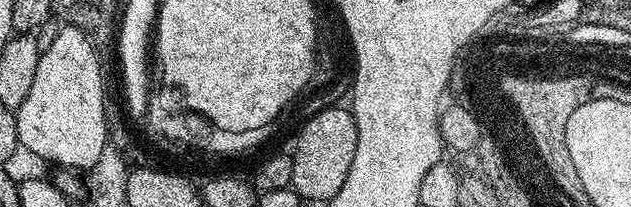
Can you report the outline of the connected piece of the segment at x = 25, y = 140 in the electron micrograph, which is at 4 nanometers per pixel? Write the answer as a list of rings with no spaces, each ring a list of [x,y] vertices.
[[[67,23],[61,27],[41,50],[32,87],[17,107],[18,143],[54,165],[89,171],[107,139],[99,64],[84,31]]]

